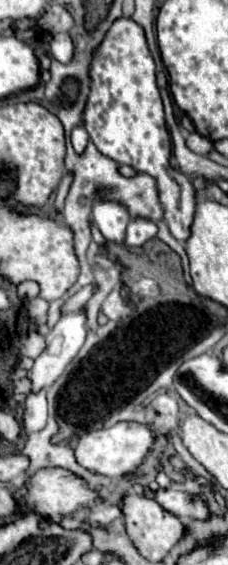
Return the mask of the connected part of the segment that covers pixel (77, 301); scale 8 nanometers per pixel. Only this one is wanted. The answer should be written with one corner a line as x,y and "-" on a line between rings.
87,285
87,291
79,291
79,293
75,293
73,297
69,297
65,303
63,303
63,307
61,307
61,313
71,313
71,311
77,311
77,309
81,309
83,307
83,301
87,301
89,297
91,297
91,293
93,293
93,285

